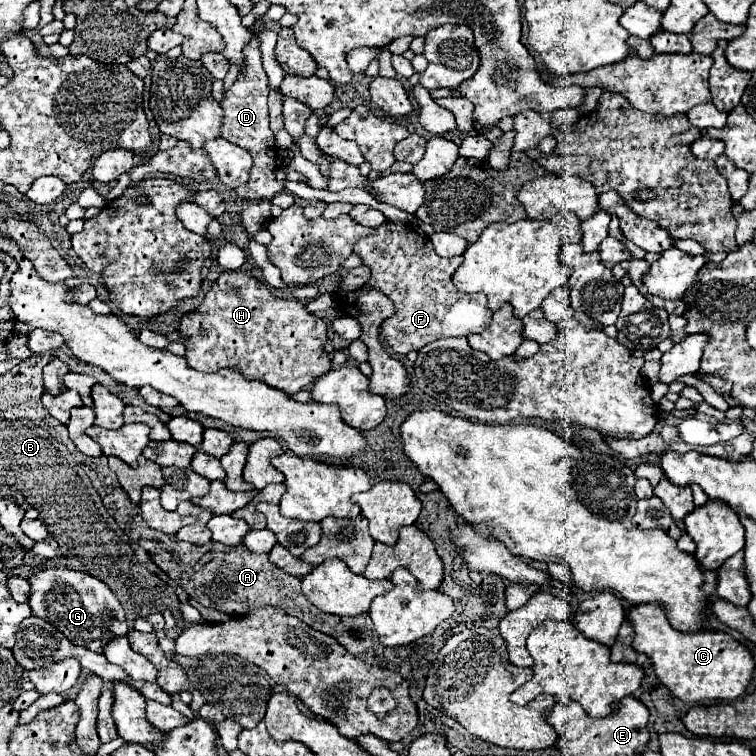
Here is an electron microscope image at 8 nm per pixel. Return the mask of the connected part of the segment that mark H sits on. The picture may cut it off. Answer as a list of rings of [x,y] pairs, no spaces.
[[[223,272],[205,296],[199,312],[181,320],[181,334],[187,346],[187,364],[201,372],[231,368],[247,380],[265,382],[287,394],[309,386],[315,378],[331,370],[331,356],[323,344],[327,326],[321,318],[307,312],[299,300],[287,300],[271,294],[267,284],[253,278],[239,286],[241,276]]]

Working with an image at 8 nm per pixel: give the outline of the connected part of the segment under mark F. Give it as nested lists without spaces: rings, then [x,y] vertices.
[[[385,222],[367,238],[361,238],[353,252],[361,258],[363,266],[371,270],[371,278],[365,290],[379,290],[395,306],[395,314],[381,324],[381,336],[395,354],[409,354],[425,344],[451,338],[479,334],[491,324],[491,310],[487,310],[487,300],[479,294],[479,300],[471,294],[455,290],[451,276],[461,264],[461,256],[441,258],[435,254],[431,240],[413,230],[405,222]]]

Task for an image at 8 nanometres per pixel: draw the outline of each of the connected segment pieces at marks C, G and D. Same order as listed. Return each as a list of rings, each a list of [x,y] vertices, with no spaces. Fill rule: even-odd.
[[[639,604],[627,614],[627,620],[635,630],[633,648],[651,658],[657,678],[679,700],[687,703],[704,700],[732,702],[745,692],[755,662],[751,652],[733,640],[733,636],[723,632],[679,632],[671,628],[665,610],[659,604]]]
[[[37,568],[29,576],[29,588],[31,612],[51,622],[77,646],[101,652],[111,638],[127,634],[125,612],[117,596],[109,590],[107,584],[85,572],[75,572],[67,568]]]
[[[257,18],[255,26],[249,28],[251,40],[243,48],[243,68],[239,70],[239,76],[233,86],[225,90],[225,96],[221,98],[221,108],[223,108],[223,126],[221,126],[221,136],[245,150],[251,152],[253,156],[253,168],[249,180],[235,188],[237,196],[243,200],[271,200],[275,194],[285,190],[285,184],[275,178],[277,170],[281,170],[281,158],[273,150],[273,132],[269,128],[269,110],[267,110],[267,76],[261,66],[261,50],[259,50],[259,34],[265,28],[265,20]]]

